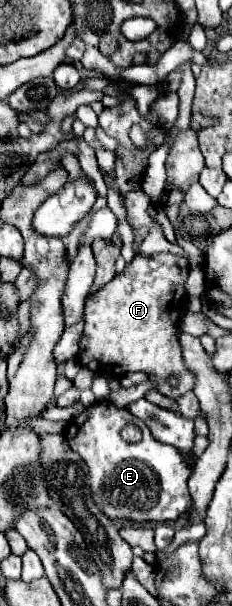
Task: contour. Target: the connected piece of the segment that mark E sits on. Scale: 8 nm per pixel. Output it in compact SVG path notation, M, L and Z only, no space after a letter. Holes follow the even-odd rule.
M98 401L92 407L88 407L82 417L76 417L74 421L68 423L66 427L66 439L70 443L70 449L80 453L84 463L88 465L90 473L90 487L92 487L92 497L96 505L110 517L110 519L128 519L128 521L172 521L178 519L184 511L190 507L190 491L188 491L188 477L190 469L184 465L182 455L160 441L156 441L150 433L147 425L130 415L128 409L118 409L110 401ZM126 423L134 423L142 432L140 443L126 443L120 437L120 431Z

